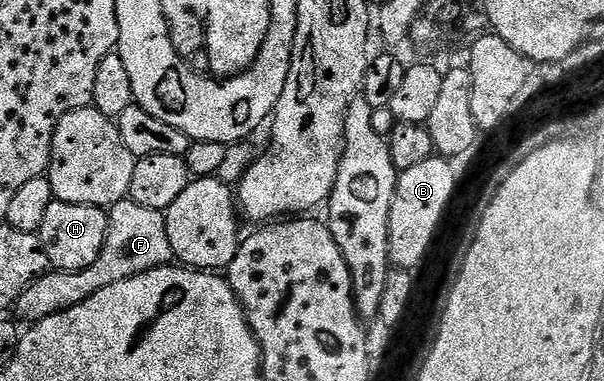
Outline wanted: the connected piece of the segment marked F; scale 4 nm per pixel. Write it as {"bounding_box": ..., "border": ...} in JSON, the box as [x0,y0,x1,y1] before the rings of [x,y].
{"bounding_box":[16,197,174,324],"border":[[[127,197],[109,208],[108,214],[110,224],[100,257],[96,257],[96,261],[92,261],[88,269],[51,269],[41,275],[35,283],[28,285],[28,289],[24,289],[16,304],[19,320],[27,319],[27,324],[36,324],[44,317],[52,317],[64,309],[72,309],[72,305],[80,305],[80,301],[88,301],[88,297],[100,293],[100,289],[108,289],[108,285],[116,285],[116,281],[128,281],[128,277],[148,273],[157,267],[165,267],[174,259],[163,212],[148,209],[148,205],[140,205],[135,199]]]}

